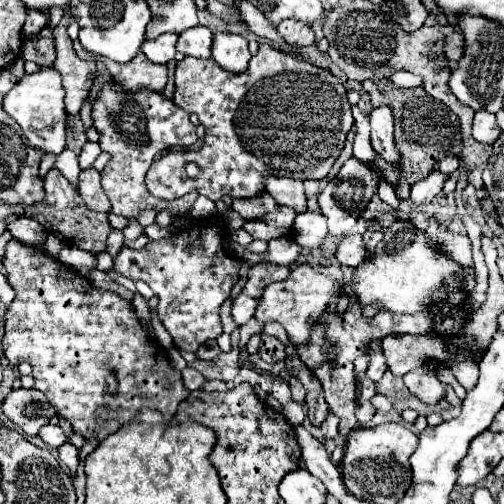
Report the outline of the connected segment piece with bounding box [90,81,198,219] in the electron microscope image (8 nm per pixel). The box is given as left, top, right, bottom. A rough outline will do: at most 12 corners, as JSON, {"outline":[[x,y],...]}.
{"outline":[[104,85],[90,113],[110,155],[112,213],[174,217],[198,193],[164,201],[144,183],[154,153],[196,143],[190,115],[156,91]]}

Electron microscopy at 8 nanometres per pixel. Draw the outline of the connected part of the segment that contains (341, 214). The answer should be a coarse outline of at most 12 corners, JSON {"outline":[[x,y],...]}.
{"outline":[[350,157],[318,195],[332,235],[346,235],[378,189]]}

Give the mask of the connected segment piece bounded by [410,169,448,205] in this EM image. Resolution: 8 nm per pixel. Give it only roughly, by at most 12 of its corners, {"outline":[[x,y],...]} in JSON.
{"outline":[[434,169],[412,185],[414,205],[428,205],[442,193],[446,173]]}

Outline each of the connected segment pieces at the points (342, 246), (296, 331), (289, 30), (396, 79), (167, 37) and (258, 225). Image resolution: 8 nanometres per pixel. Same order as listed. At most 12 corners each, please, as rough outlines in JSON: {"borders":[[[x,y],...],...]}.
{"borders":[[[346,235],[336,245],[336,259],[356,269],[366,257],[362,235]],[[298,265],[266,287],[254,319],[306,343],[336,281]],[[284,19],[276,29],[294,47],[314,43],[312,27]],[[406,71],[394,72],[389,78],[401,88],[419,87],[420,76]],[[178,33],[146,39],[142,51],[154,63],[166,65],[176,55]],[[290,207],[244,221],[252,239],[288,235],[296,213]]]}

